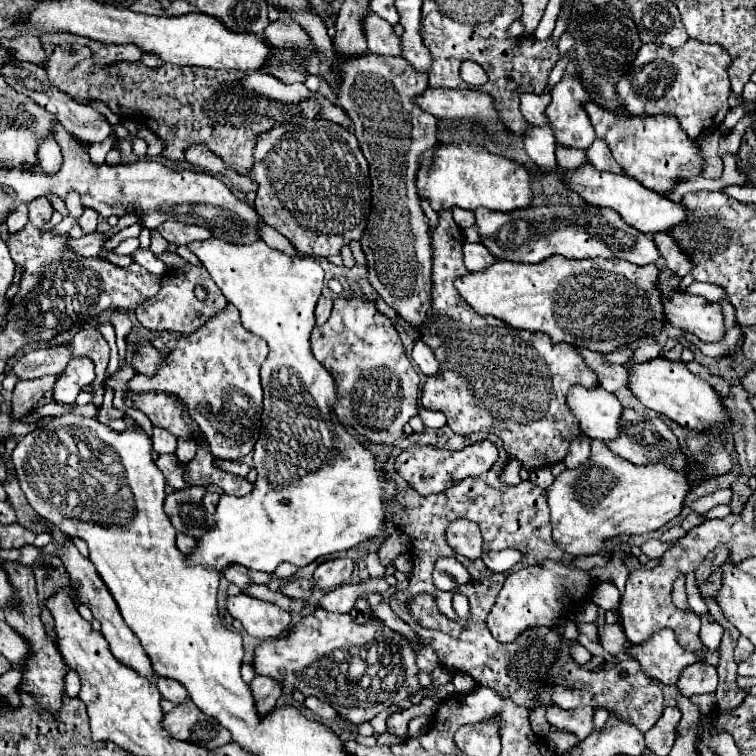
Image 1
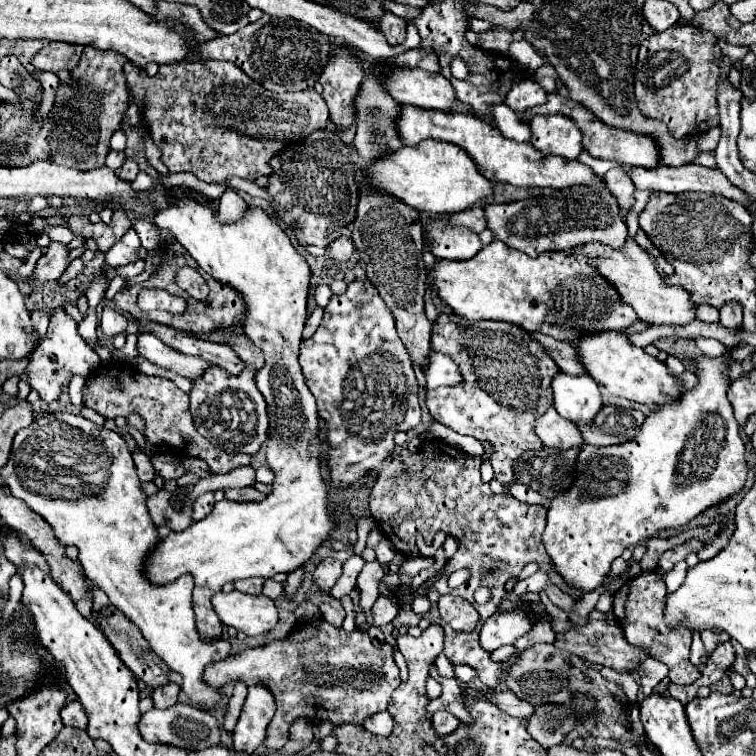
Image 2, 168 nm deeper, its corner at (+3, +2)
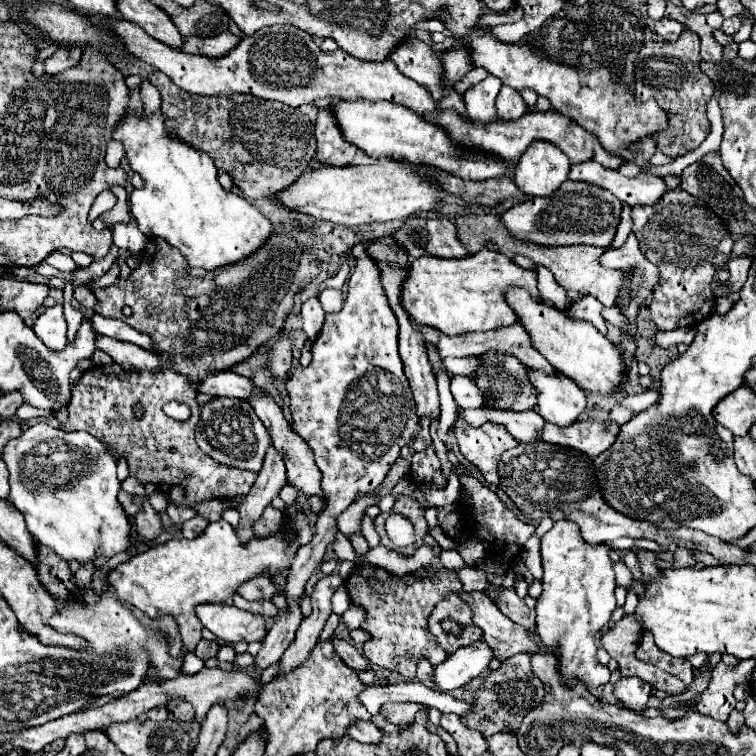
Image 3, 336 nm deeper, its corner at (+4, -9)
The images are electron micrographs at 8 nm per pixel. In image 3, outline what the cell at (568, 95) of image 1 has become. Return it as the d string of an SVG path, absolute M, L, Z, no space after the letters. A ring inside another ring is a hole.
M534 140L516 166L514 182L528 196L548 196L568 180L568 172L570 160L560 148Z

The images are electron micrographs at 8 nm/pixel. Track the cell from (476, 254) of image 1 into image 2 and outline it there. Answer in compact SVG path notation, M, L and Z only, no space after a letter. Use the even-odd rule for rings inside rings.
M429 217L423 219L421 225L431 253L437 259L469 259L483 247L479 235L467 227L453 227Z

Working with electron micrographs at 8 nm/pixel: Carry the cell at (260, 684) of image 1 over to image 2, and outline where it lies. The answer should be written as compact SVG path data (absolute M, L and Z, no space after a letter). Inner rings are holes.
M249 687L239 723L233 733L233 749L253 755L253 751L265 741L265 729L275 715L275 699L269 689Z

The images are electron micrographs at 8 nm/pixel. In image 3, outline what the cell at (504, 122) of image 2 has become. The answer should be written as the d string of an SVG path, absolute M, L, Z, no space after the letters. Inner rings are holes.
M488 76L480 84L466 90L464 104L466 104L466 110L468 110L468 114L470 114L470 118L474 122L490 124L494 118L498 120L494 100L496 100L496 96L500 92L500 86L502 86L502 82L498 78Z

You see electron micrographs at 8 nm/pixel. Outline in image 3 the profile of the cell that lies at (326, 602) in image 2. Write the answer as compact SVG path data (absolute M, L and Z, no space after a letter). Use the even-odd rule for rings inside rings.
M334 636L334 640L332 640L332 644L334 644L334 648L336 648L336 652L338 652L338 656L350 666L350 668L354 668L354 670L366 670L366 668L370 668L370 664L368 664L368 660L364 660L362 656L360 656L360 652L356 650L356 646L352 646L350 642L346 642L346 640L342 640L340 636Z

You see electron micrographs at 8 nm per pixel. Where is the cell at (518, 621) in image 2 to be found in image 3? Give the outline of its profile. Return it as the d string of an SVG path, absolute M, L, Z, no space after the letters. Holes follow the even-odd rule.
M474 642L466 648L460 648L434 668L436 686L442 692L452 692L468 684L472 678L486 674L492 658L494 650L486 646L486 642Z

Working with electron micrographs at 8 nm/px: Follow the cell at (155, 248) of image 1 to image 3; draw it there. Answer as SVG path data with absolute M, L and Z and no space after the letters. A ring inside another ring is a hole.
M110 188L116 196L118 196L118 202L116 202L116 206L112 208L112 210L108 210L108 212L104 212L102 216L100 216L100 220L106 224L106 226L114 226L114 224L120 224L120 222L128 222L128 220L132 220L132 216L130 216L130 208L128 208L128 194L126 194L126 190L124 188Z

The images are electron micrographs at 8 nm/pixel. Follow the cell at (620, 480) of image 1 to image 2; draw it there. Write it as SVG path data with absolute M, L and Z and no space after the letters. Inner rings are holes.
M697 355L691 359L697 367L697 385L683 393L675 403L659 405L653 413L649 413L633 439L609 447L583 445L577 459L577 479L573 487L551 501L551 509L547 511L547 527L543 531L543 545L557 573L571 589L581 593L595 591L603 585L611 563L627 547L645 541L663 529L683 527L709 507L735 497L743 489L749 471L745 461L745 445L727 401L727 389L731 385L727 369L731 355ZM679 453L681 473L677 471Z

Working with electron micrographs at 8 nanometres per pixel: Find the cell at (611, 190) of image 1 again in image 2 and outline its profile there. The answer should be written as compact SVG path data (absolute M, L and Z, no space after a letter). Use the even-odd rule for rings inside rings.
M401 105L399 119L397 119L397 133L403 145L419 145L425 139L437 139L445 143L453 143L461 147L477 165L479 173L493 183L509 183L515 187L551 187L563 189L571 185L599 185L599 179L587 165L579 161L565 161L559 157L543 157L531 143L515 143L505 139L499 129L491 123L473 117L471 113L457 113L457 111L431 111L419 109L411 105Z

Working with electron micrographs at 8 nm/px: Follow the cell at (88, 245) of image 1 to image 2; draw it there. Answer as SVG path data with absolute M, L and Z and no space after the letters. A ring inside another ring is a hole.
M51 243L47 247L47 253L37 261L33 275L27 281L31 285L31 291L39 291L45 283L57 281L67 267L67 255L69 251L63 243Z

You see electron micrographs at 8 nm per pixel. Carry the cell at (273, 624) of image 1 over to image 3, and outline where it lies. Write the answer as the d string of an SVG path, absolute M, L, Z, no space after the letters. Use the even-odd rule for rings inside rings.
M200 604L196 616L212 634L228 644L260 642L266 636L266 618L228 604Z

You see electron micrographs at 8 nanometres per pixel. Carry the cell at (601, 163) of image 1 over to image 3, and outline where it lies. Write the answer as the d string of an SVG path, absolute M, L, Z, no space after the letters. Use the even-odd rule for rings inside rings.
M624 204L622 214L620 214L620 224L618 224L618 230L616 230L616 236L614 236L614 242L612 242L612 248L620 248L626 242L626 238L630 236L630 232L632 232L630 212L632 212L632 206Z

